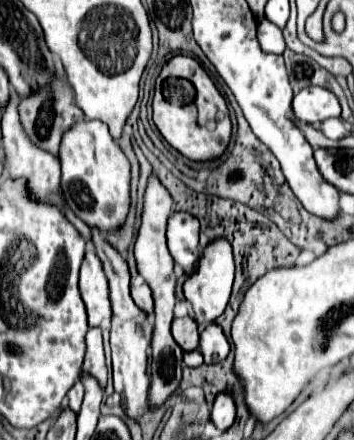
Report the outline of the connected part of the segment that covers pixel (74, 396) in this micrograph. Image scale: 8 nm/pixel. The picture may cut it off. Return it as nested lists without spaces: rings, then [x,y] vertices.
[[[77,381],[67,393],[68,406],[78,414],[84,398],[85,390],[80,381]]]

